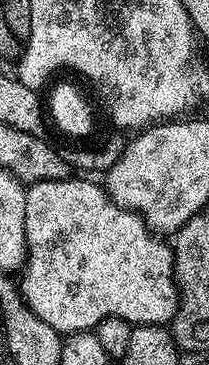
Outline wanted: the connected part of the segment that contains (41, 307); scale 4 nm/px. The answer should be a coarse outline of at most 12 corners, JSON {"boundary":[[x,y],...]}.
{"boundary":[[99,183],[26,186],[23,302],[173,323],[171,243]]}

